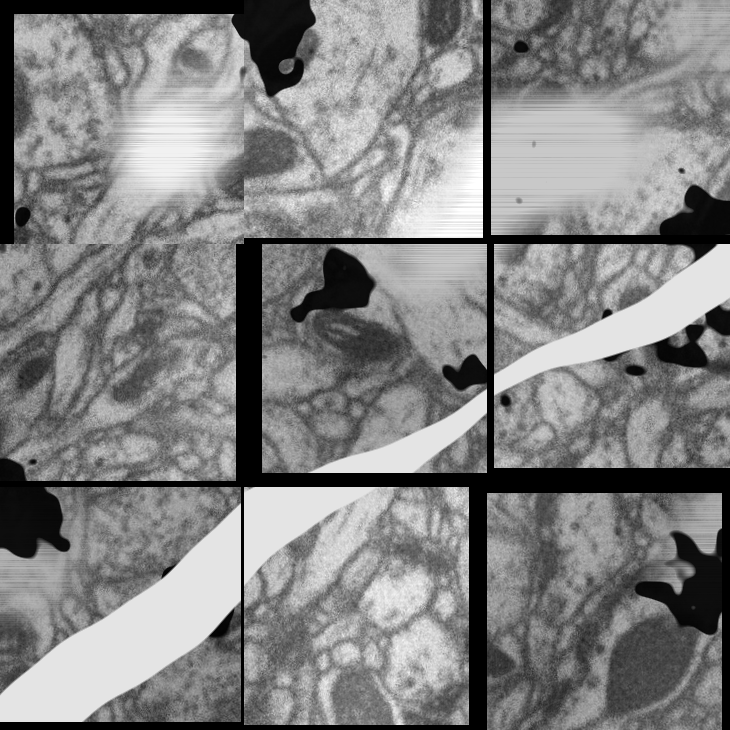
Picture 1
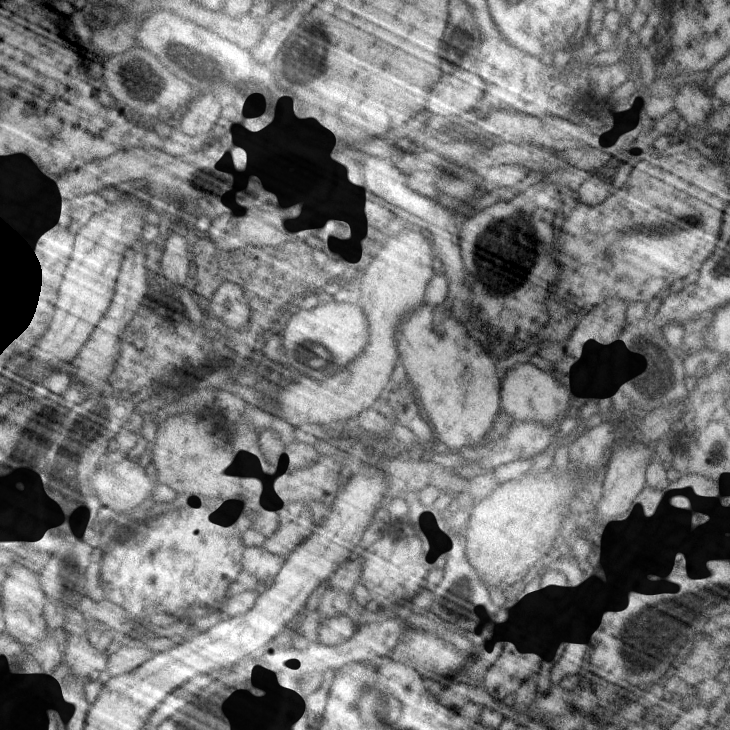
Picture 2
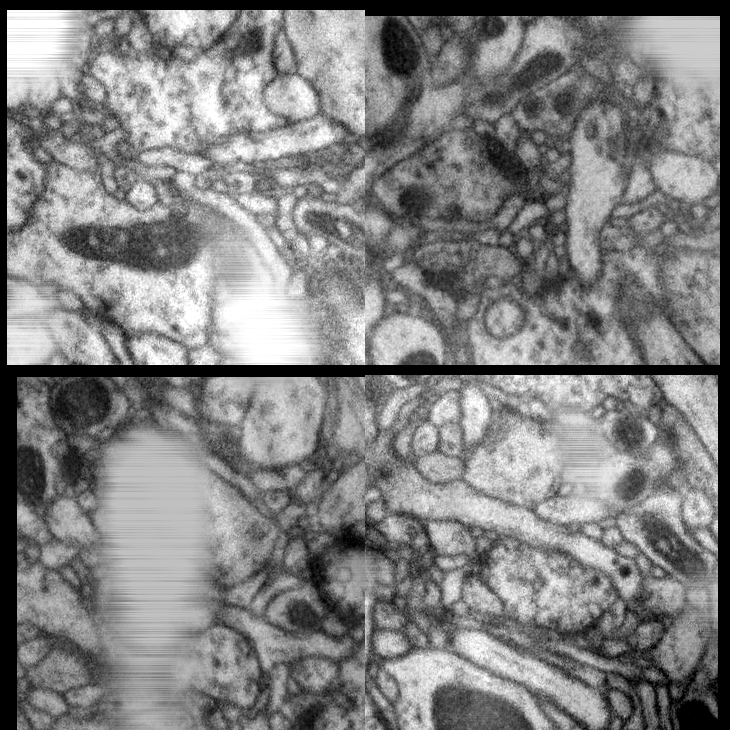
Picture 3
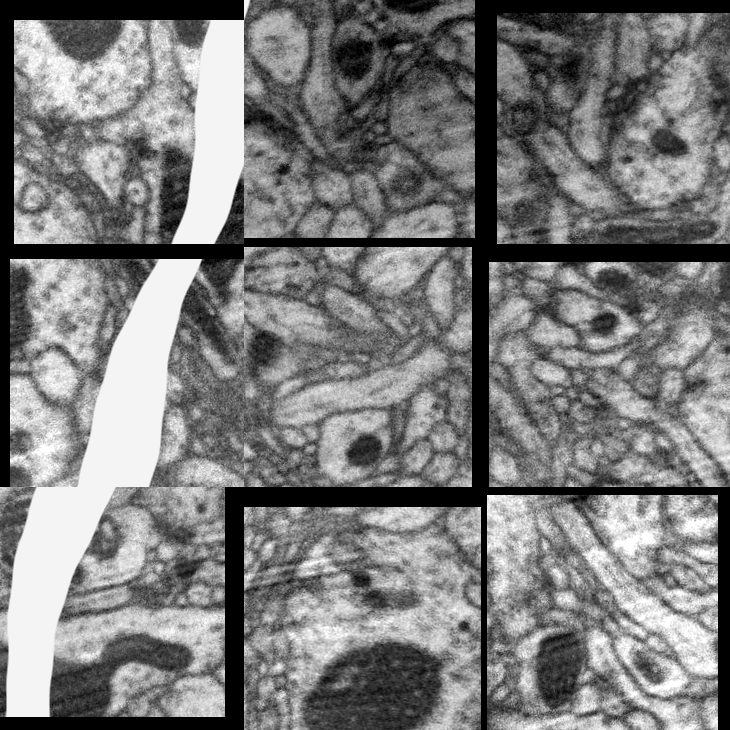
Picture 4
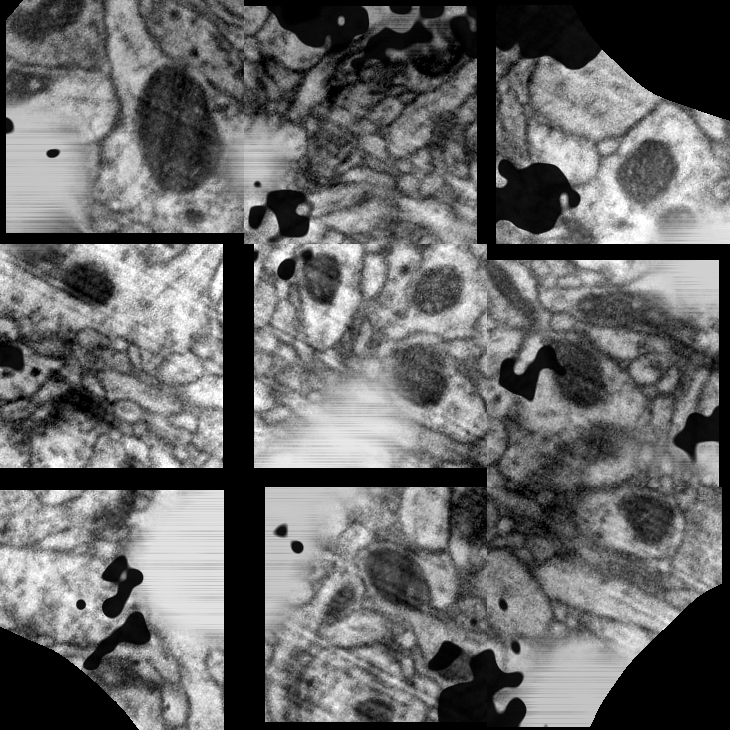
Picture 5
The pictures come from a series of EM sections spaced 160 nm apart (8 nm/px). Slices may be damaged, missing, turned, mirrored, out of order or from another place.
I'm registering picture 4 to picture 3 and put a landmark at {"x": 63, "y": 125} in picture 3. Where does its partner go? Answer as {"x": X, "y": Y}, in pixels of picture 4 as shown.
{"x": 48, "y": 134}

